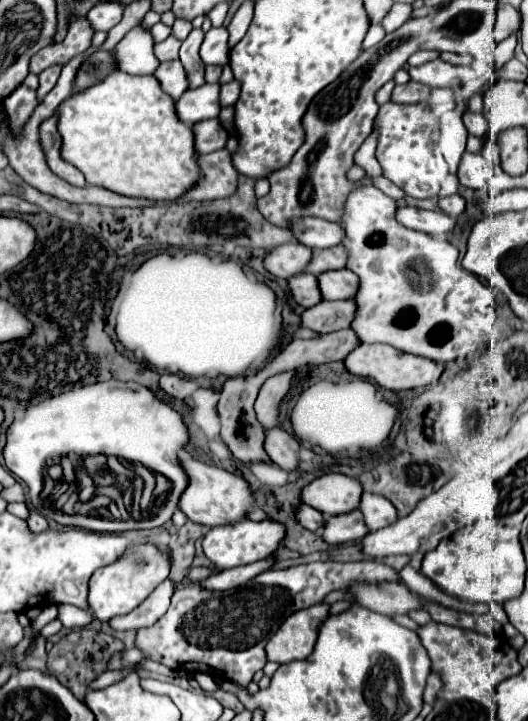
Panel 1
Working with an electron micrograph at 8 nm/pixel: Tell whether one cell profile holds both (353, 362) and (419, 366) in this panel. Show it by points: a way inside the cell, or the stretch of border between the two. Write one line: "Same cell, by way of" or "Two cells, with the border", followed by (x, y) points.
Same cell, by way of (386, 364)

